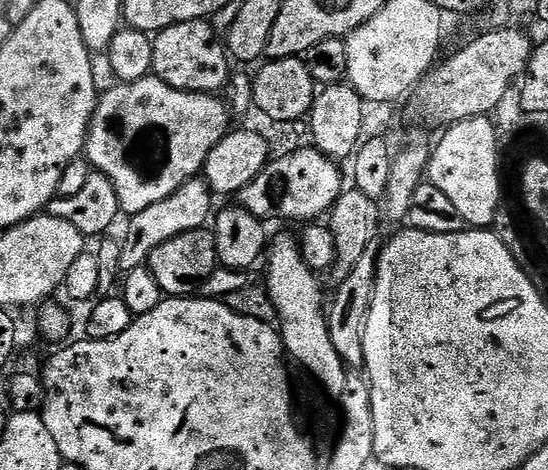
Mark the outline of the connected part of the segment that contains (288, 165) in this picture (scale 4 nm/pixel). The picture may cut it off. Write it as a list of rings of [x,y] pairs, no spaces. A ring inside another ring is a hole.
[[[306,146],[289,152],[286,156],[270,159],[261,171],[239,194],[240,207],[246,208],[255,218],[269,222],[272,216],[281,220],[313,222],[324,217],[340,198],[342,165],[317,148]]]

